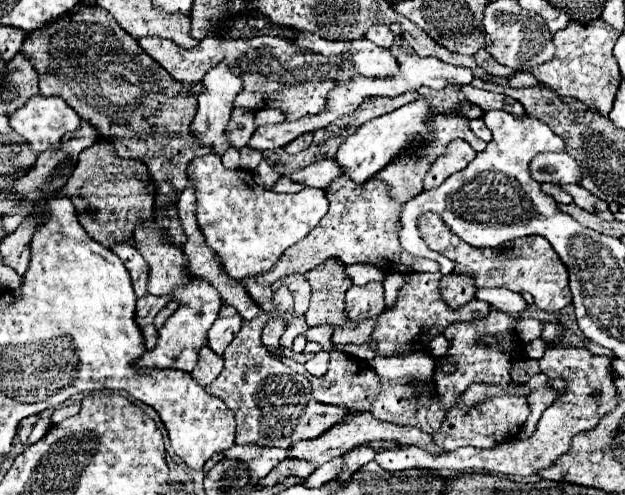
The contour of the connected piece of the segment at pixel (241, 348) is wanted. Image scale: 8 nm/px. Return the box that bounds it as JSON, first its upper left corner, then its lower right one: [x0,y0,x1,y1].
[205,313,349,448]

